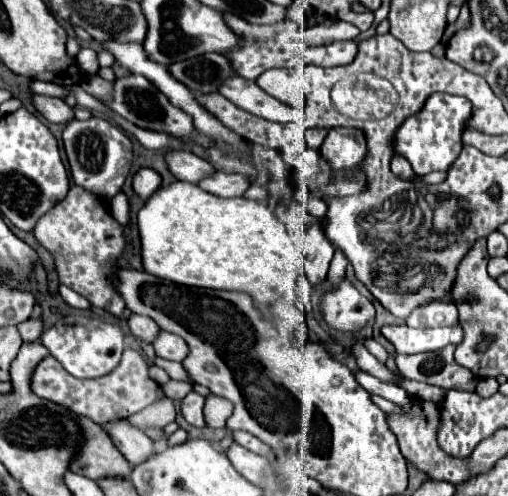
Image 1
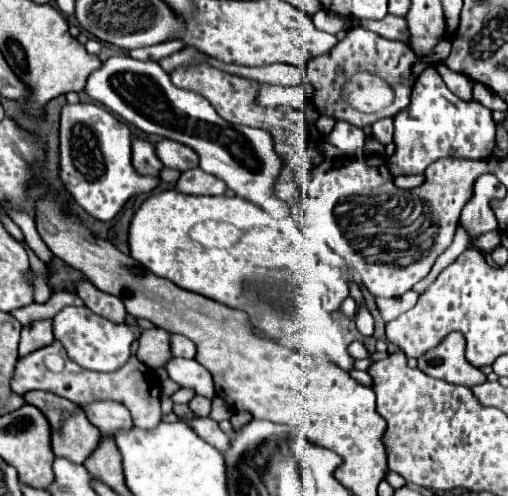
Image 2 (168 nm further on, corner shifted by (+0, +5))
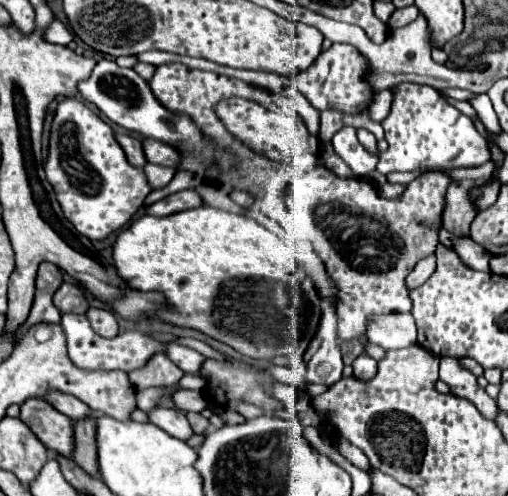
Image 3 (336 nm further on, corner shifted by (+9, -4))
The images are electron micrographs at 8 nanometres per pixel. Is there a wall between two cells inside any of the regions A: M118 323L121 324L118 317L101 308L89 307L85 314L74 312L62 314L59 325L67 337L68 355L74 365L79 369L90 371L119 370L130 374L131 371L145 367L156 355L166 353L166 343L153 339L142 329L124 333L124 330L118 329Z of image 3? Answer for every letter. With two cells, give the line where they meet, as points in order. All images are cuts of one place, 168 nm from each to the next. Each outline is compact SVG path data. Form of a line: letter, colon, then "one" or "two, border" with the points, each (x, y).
A: two, border (86, 314), (90, 326), (103, 337), (109, 338), (114, 336), (120, 330)

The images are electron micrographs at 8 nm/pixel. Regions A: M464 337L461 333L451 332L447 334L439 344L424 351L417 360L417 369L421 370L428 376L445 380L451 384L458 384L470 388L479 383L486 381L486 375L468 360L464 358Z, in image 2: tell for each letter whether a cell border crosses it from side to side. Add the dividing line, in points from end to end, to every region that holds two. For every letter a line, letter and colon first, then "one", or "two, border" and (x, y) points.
A: one

